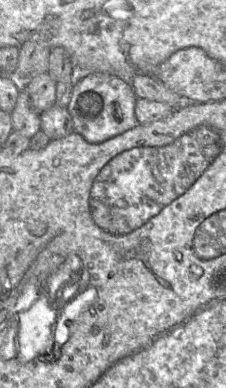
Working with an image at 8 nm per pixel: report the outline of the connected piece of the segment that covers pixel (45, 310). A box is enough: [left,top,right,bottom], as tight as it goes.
[18,295,59,361]

